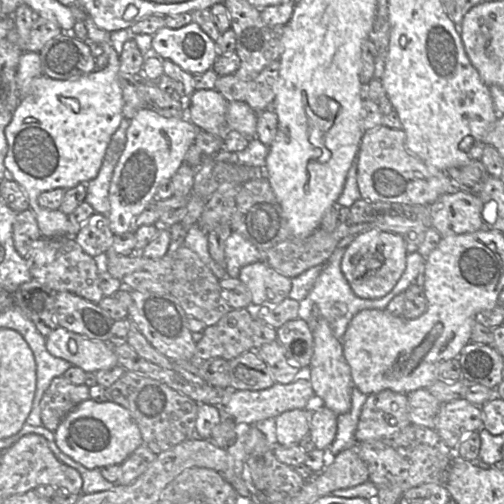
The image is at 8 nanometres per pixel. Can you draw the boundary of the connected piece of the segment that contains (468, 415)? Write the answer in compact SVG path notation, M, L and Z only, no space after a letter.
M466 399L442 403L436 418L435 431L447 446L455 449L464 437L483 428L481 407Z

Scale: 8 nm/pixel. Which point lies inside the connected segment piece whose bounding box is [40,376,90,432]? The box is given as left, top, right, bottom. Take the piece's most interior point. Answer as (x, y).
(61, 397)

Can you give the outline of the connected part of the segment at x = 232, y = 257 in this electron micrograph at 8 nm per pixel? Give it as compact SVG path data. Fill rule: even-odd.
M235 231L226 240L224 256L226 272L232 278L238 278L242 267L260 261L256 246Z

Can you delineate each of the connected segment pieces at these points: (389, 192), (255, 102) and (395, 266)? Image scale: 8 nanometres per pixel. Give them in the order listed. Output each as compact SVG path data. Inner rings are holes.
M383 125L366 130L360 142L357 161L357 186L361 199L369 202L399 203L407 205L430 205L438 197L459 191L446 171L441 171L411 154L405 144L403 129L392 129Z
M279 59L266 66L251 81L242 81L234 74L219 76L215 82L217 90L227 102L242 101L247 103L255 113L272 109L274 84L280 70Z
M377 229L361 232L345 248L340 269L353 293L362 299L379 299L389 293L403 274L406 266L403 238L395 233Z

